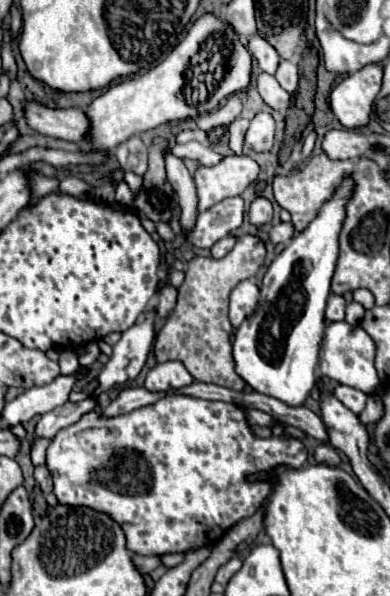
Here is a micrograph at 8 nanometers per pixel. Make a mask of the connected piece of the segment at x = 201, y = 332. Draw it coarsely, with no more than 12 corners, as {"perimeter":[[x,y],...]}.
{"perimeter":[[258,237],[194,257],[154,339],[156,363],[242,391],[230,291],[264,265]]}

